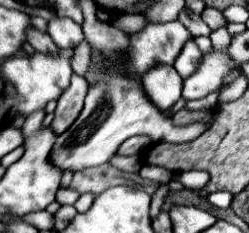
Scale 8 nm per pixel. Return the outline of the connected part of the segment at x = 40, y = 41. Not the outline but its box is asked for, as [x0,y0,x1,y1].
[27,26,57,52]

